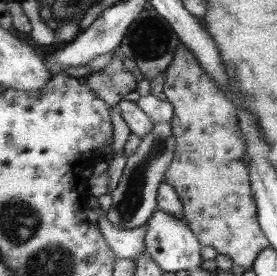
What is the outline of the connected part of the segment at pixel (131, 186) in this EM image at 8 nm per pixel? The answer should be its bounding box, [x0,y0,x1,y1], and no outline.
[105,122,176,230]

